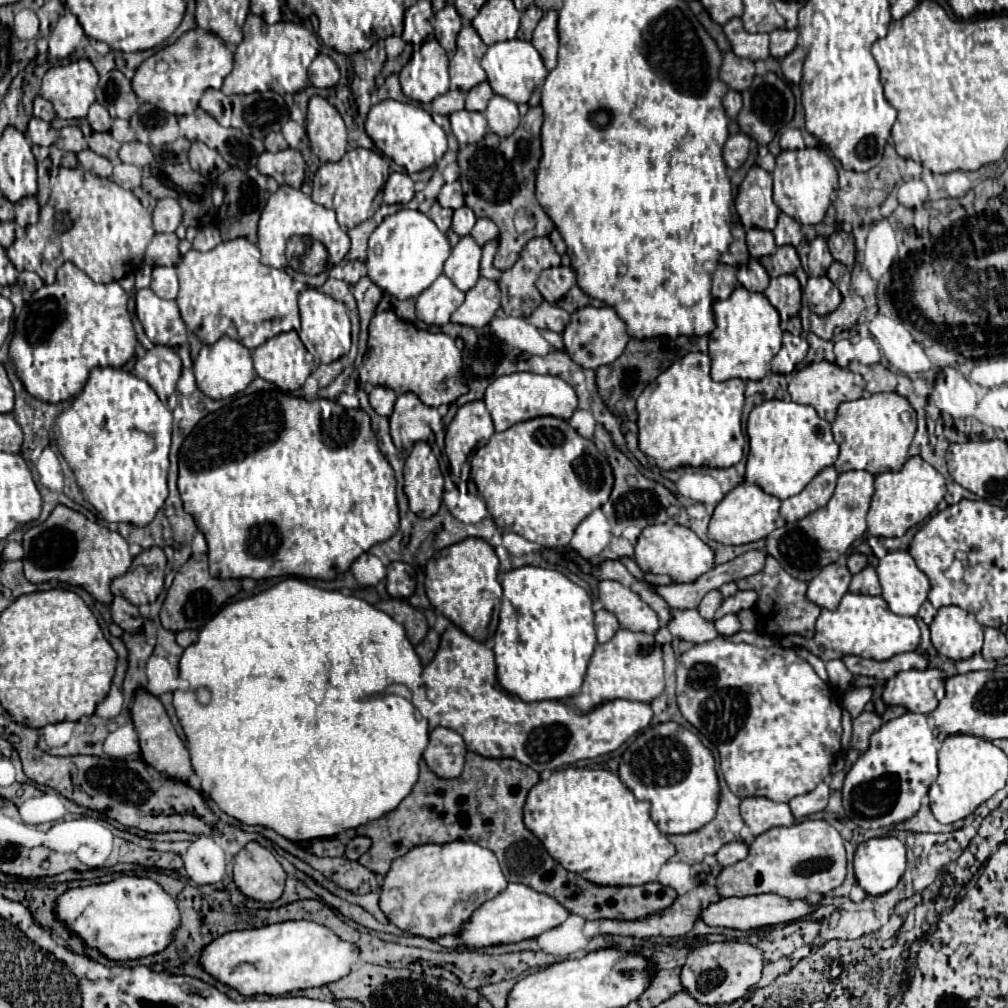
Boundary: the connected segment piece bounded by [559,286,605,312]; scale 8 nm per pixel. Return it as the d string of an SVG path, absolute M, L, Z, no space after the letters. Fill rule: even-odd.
M573 286L573 288L561 298L559 306L561 306L563 310L567 310L567 312L573 312L573 310L579 310L579 308L585 308L585 306L597 306L597 308L599 308L599 306L605 306L605 304L601 304L599 300L583 294L579 286Z

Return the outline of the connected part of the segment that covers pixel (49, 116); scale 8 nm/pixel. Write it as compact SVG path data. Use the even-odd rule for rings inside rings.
M37 96L37 98L35 98L35 112L33 112L33 114L35 114L37 118L45 120L45 122L51 122L51 120L55 118L55 108L53 108L53 104L51 104L49 100Z

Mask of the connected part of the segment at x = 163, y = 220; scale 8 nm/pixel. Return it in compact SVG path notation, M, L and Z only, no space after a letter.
M161 198L153 210L153 228L155 232L175 232L181 224L181 206L175 198Z

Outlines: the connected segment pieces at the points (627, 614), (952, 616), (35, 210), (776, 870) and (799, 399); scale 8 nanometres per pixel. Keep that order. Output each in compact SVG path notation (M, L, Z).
M601 580L599 582L599 600L603 602L605 610L615 614L621 628L633 630L633 632L657 632L659 630L659 618L653 614L645 602L633 594L629 588L625 588L619 582L613 580Z
M943 606L931 622L931 642L949 660L967 660L981 652L983 626L959 606Z
M29 196L29 198L23 198L23 200L19 200L19 202L15 202L15 222L19 224L19 226L29 226L37 223L39 218L39 204L37 204L37 200L33 198L33 196Z
M805 820L789 828L771 828L759 834L749 844L745 860L723 868L717 878L717 890L721 898L753 896L753 894L779 894L795 900L805 898L809 892L829 894L845 880L847 860L845 846L839 832L825 820Z
M827 360L815 362L815 364L809 364L809 366L801 368L799 372L795 372L795 376L789 382L791 400L797 402L797 404L813 406L817 410L817 414L821 418L825 418L827 422L835 420L835 414L837 414L837 408L839 408L841 402L861 398L863 390L865 390L865 380L861 378L861 374L855 374L855 372L847 370L847 368L839 368L837 364L831 364Z

